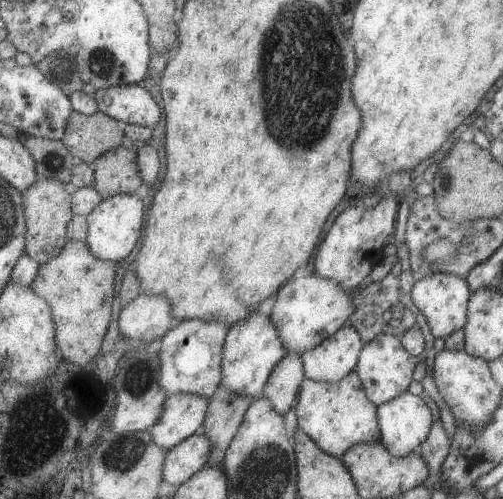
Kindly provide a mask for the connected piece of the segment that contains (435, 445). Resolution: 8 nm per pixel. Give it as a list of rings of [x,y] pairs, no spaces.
[[[441,418],[433,419],[429,434],[418,447],[418,452],[426,460],[432,471],[441,471],[443,459],[451,448],[451,437],[444,429]]]

